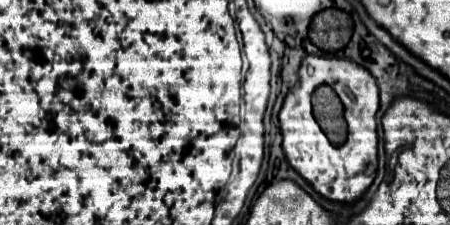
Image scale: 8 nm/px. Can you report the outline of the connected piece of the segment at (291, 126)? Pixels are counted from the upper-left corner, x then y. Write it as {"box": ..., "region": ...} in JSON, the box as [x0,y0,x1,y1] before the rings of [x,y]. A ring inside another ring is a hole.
{"box":[278,55,380,201],"region":[[[306,55],[298,71],[298,83],[290,89],[284,99],[284,105],[278,113],[280,131],[282,131],[282,149],[288,163],[326,199],[334,201],[354,201],[358,199],[374,181],[378,167],[378,135],[376,135],[376,111],[380,107],[380,91],[376,79],[362,65],[328,55]],[[320,85],[330,85],[340,101],[344,103],[348,139],[342,145],[332,145],[320,125],[312,115],[312,91]]]}

